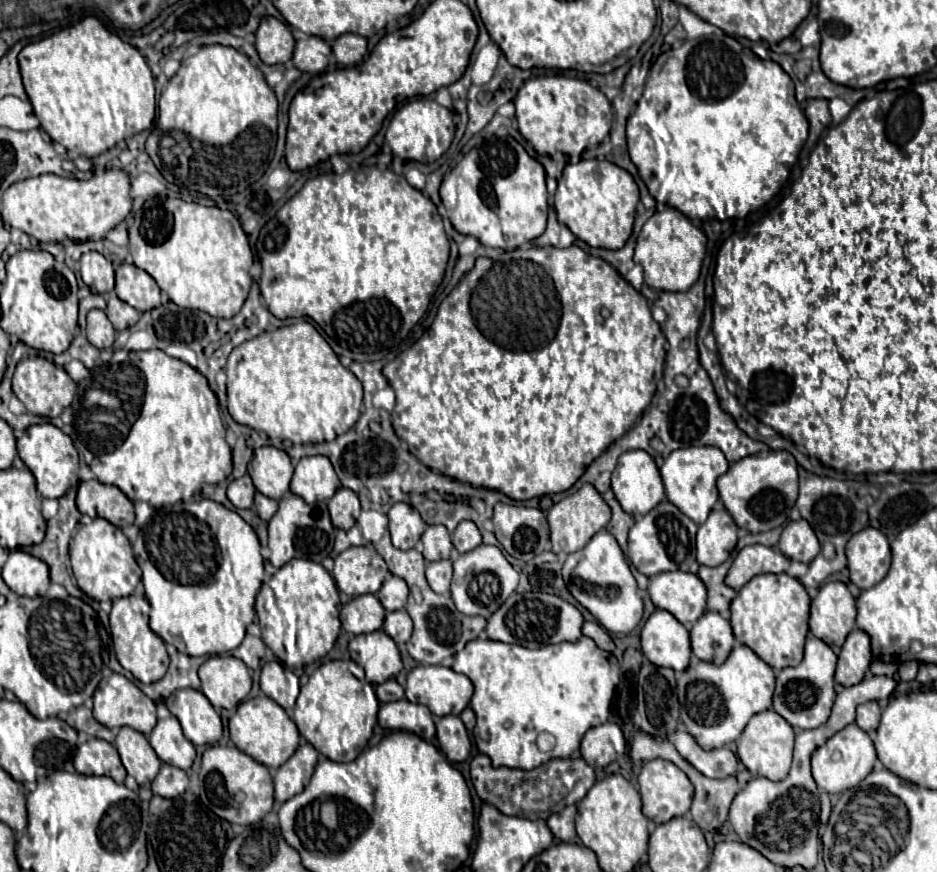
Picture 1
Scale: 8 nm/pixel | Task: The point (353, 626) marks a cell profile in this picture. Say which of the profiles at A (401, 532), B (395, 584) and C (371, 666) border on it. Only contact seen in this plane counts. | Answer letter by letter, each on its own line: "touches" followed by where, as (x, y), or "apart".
A: apart
B: touches (381, 603)
C: touches (364, 633)

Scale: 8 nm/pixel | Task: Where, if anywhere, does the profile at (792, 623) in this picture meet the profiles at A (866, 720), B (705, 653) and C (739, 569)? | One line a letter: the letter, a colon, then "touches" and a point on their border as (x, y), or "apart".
A: apart
B: touches (732, 631)
C: touches (760, 574)

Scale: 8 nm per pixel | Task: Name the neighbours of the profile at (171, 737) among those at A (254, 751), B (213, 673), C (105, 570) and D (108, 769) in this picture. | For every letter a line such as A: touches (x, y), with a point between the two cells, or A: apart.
A: apart
B: apart
C: apart
D: apart

